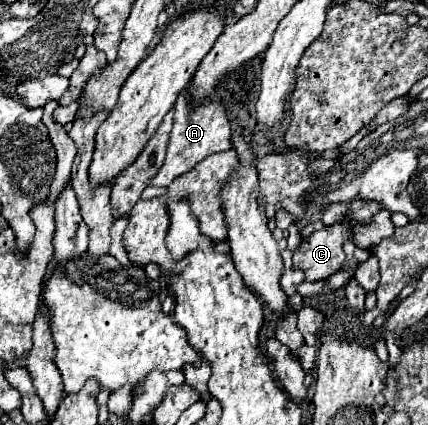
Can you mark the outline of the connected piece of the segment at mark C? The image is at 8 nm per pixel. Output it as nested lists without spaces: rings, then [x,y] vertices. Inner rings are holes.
[[[336,222],[310,234],[294,252],[294,268],[302,270],[310,282],[336,274],[346,262],[342,246],[352,236],[350,222]]]

